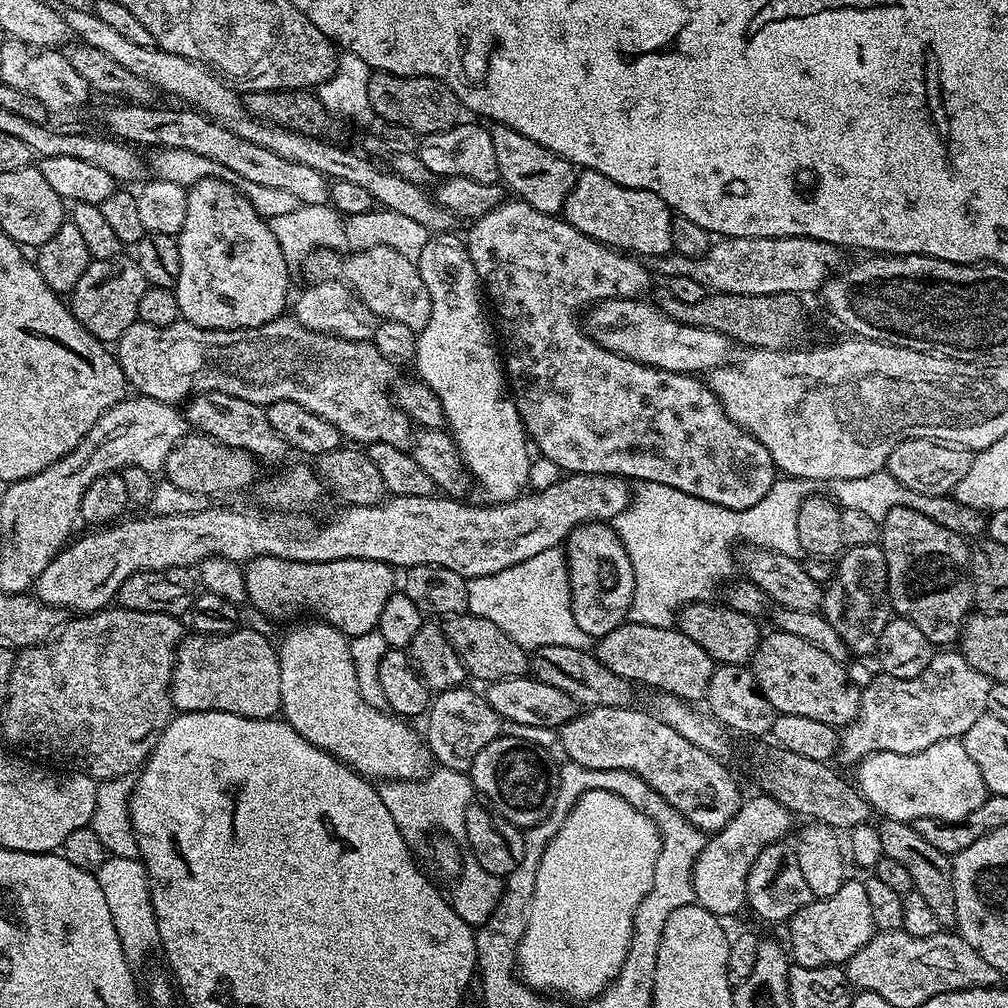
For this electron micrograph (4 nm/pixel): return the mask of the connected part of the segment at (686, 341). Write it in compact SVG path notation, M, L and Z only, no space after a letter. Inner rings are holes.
M637 298L602 300L591 305L587 309L588 317L583 317L582 320L583 331L587 332L589 338L598 346L648 368L685 374L708 374L713 368L722 368L729 363L728 337L714 330L702 330L698 326L674 322L674 318L660 311L655 303L643 304L644 302L643 299Z

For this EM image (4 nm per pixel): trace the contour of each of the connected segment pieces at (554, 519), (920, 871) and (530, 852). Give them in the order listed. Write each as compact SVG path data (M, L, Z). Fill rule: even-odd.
M568 474L560 479L564 480L546 485L541 492L529 491L506 504L493 504L483 506L484 508L460 504L464 502L456 498L445 498L440 494L422 498L392 496L370 506L354 504L341 507L342 510L337 516L330 517L325 524L320 524L317 528L311 528L306 521L295 520L295 515L279 510L271 514L264 510L235 512L232 508L216 506L186 514L148 514L145 515L145 520L125 519L113 526L91 531L94 533L82 537L81 540L73 539L61 548L60 553L50 562L50 566L46 566L46 570L42 570L42 574L36 579L34 595L43 604L54 609L73 608L76 614L91 614L109 607L116 600L116 591L122 586L122 582L126 582L126 578L136 572L192 568L199 565L201 560L209 558L247 562L260 556L277 556L283 560L297 560L307 564L331 560L373 560L395 566L397 569L400 567L400 570L407 570L419 564L433 564L446 566L446 570L454 570L466 578L493 576L518 562L526 562L526 558L534 558L534 554L542 554L542 550L560 548L579 524L615 521L631 505L633 493L630 491L629 481L619 476Z
M883 819L877 825L880 836L882 855L892 859L910 874L914 891L922 894L922 899L930 906L934 918L938 918L941 929L948 930L955 925L956 911L954 910L954 874L952 873L952 860L930 846L920 835L911 828L909 821Z
M565 761L559 767L557 773L557 788L554 806L551 808L550 815L537 824L535 828L529 829L525 836L532 840L532 844L524 844L523 860L515 867L520 868L536 868L536 864L540 862L542 854L547 843L552 840L554 834L561 828L562 822L568 817L568 812L574 808L577 798L590 790L606 790L608 793L618 794L624 801L629 802L636 810L652 819L652 812L656 812L656 796L658 792L652 786L648 786L642 778L638 778L636 774L624 770L590 770L588 767L578 766L572 761Z

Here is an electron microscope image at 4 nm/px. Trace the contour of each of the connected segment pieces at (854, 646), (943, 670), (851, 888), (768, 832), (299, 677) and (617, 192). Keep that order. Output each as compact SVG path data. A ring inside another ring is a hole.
M879 544L848 548L839 557L832 573L832 579L828 581L823 589L819 611L826 618L826 622L830 622L830 626L834 626L834 631L838 634L838 638L842 638L842 642L847 646L849 653L853 657L868 655L871 657L875 653L876 647L880 645L882 630L890 619L888 570L884 566L884 552Z
M940 650L933 655L922 674L914 678L894 678L883 674L863 685L860 694L860 709L849 724L843 725L838 749L838 760L844 764L859 765L861 760L874 752L893 752L894 754L914 754L926 750L926 746L934 746L934 742L962 738L978 718L988 712L988 695L993 681L986 674L974 670L970 662L956 650Z
M845 879L841 888L829 897L810 901L798 914L787 921L787 947L796 964L802 966L844 966L849 958L862 950L866 942L876 935L878 929L874 922L874 913L870 911L870 898L866 894L864 880Z
M755 794L756 796L741 803L738 811L735 812L734 818L730 820L719 832L713 833L706 841L706 846L696 858L692 868L692 882L694 900L700 907L707 910L708 913L714 914L717 918L734 915L740 908L744 908L747 903L746 882L749 878L750 866L753 865L754 859L761 853L762 849L768 844L779 843L792 826L793 815L787 808L772 796Z
M315 622L316 624L308 624L305 628L296 628L293 632L288 632L284 636L284 641L279 641L278 655L280 658L280 673L282 674L282 702L280 703L280 712L283 719L291 728L298 730L298 734L302 734L302 738L306 738L314 746L318 746L324 752L335 756L341 764L347 764L348 767L359 772L361 776L367 776L373 782L387 782L389 780L423 780L433 767L434 761L432 753L428 751L428 745L425 737L420 736L411 728L411 723L405 722L401 717L395 714L389 714L387 711L381 710L375 704L368 704L364 700L363 694L358 686L358 678L354 670L354 662L352 661L352 645L349 637L345 636L340 629L335 628L332 624L323 622Z
M584 170L577 175L566 198L562 218L599 244L636 258L659 258L672 252L670 226L673 215L672 209L658 198L658 194L641 188L627 188L618 182L610 182L606 174Z

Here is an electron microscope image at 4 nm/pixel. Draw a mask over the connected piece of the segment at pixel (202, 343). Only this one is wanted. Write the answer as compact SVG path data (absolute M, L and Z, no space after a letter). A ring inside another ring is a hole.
M288 314L279 316L276 320L266 322L257 328L246 328L244 330L214 330L213 328L200 328L194 322L189 322L184 318L175 320L170 326L162 326L161 328L137 322L132 324L123 334L121 334L118 343L114 348L114 356L118 361L118 366L124 372L124 376L128 380L129 385L131 385L139 395L149 396L158 402L179 405L181 403L180 400L186 399L187 396L196 398L201 394L207 394L209 392L230 394L234 398L242 398L246 402L254 402L261 406L267 406L274 402L278 402L279 400L285 400L286 402L298 402L298 406L306 406L306 410L314 410L314 414L326 418L326 422L330 422L335 426L345 441L351 442L356 446L367 446L369 444L378 443L404 446L407 445L410 440L410 432L408 436L408 427L410 427L408 415L404 413L403 410L396 407L390 395L390 385L394 380L394 377L392 377L392 368L394 368L393 361L385 358L385 356L377 350L375 344L367 340L341 340L339 336L329 336L321 331L312 332L309 328L299 324L295 318Z

